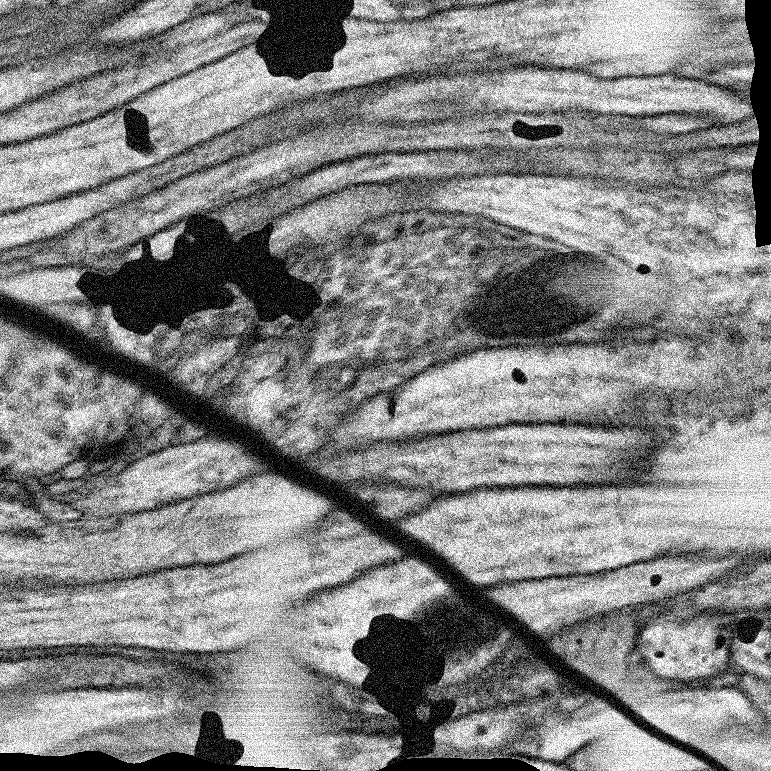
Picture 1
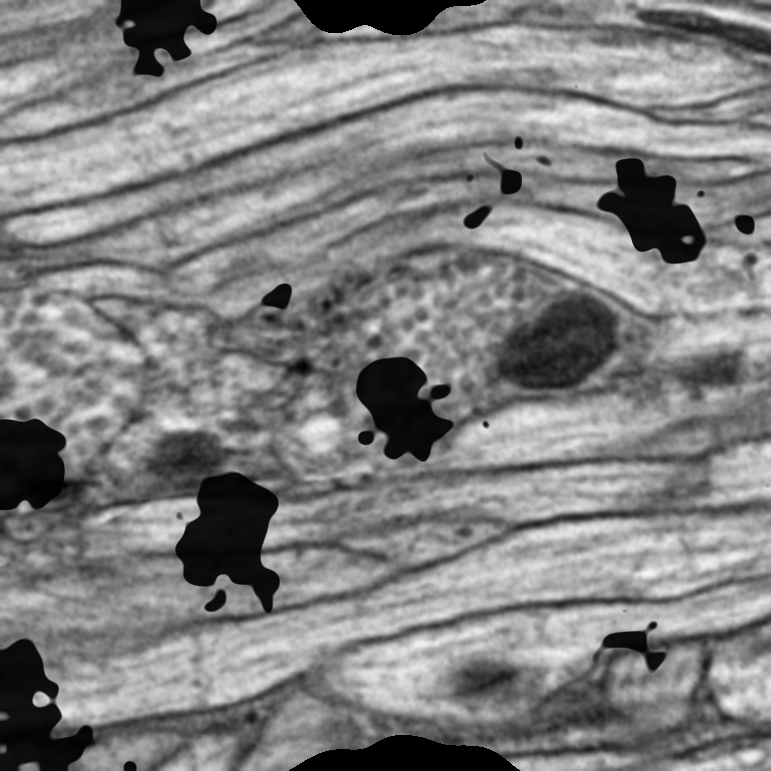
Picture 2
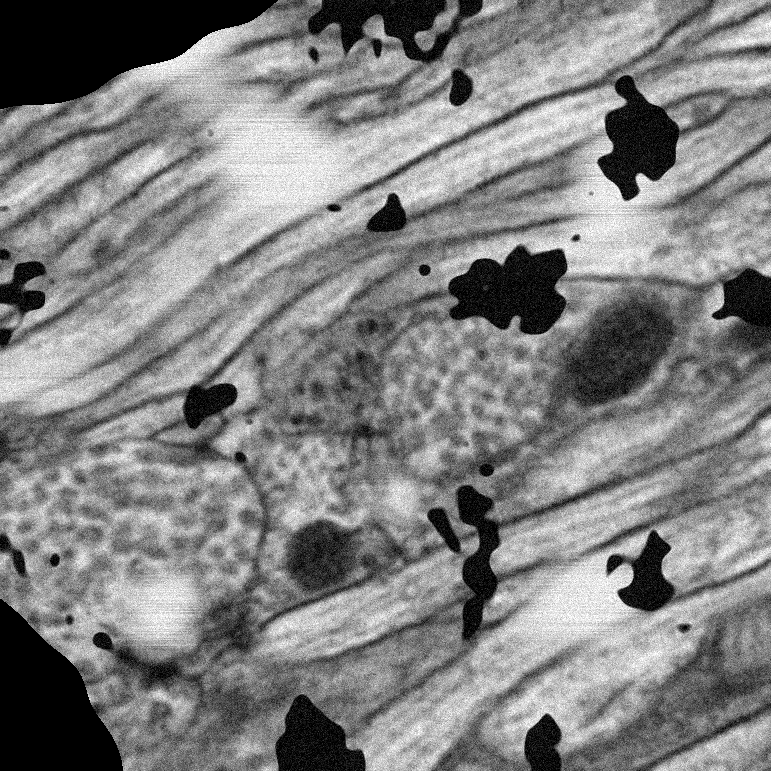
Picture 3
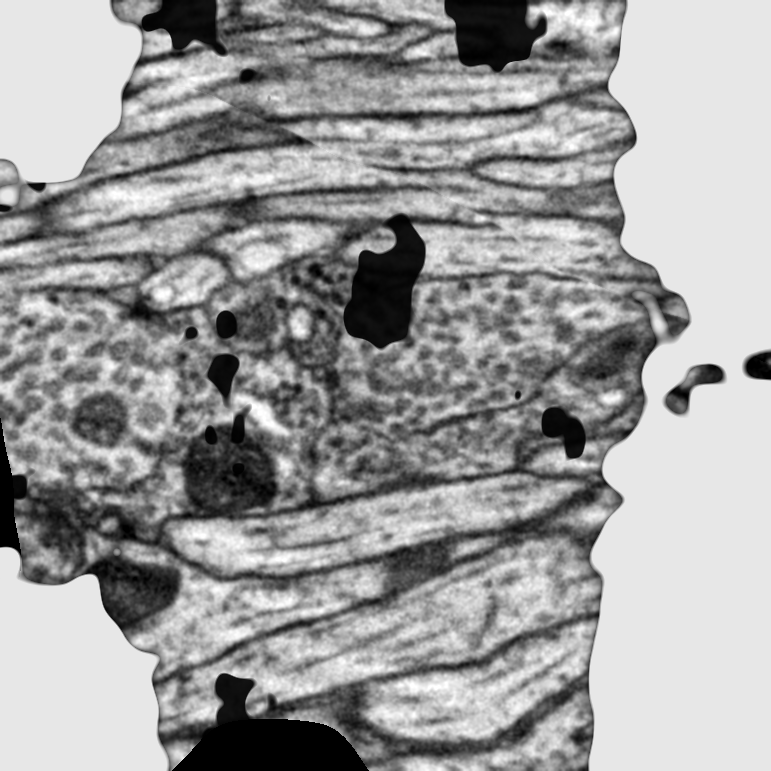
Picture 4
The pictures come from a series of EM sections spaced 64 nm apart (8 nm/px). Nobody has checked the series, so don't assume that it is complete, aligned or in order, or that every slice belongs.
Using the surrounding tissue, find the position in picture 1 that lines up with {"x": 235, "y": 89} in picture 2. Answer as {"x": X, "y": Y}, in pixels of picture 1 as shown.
{"x": 232, "y": 72}

